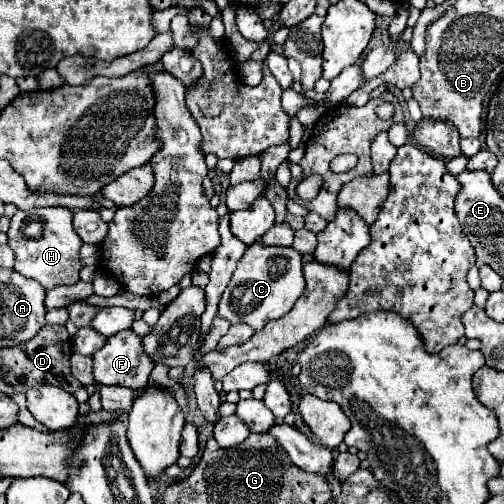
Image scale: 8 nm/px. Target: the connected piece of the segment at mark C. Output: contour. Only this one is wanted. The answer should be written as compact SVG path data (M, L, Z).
M259 241L251 243L243 257L237 261L237 269L229 287L219 301L219 315L229 323L249 323L259 331L267 321L283 317L295 301L303 295L303 263L301 255L293 247L269 247Z

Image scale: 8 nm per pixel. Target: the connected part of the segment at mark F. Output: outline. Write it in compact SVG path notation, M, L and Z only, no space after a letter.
M121 331L121 333L109 337L105 347L93 355L93 375L95 375L95 381L101 385L121 385L121 387L129 387L133 391L143 389L149 383L149 373L153 367L155 367L155 363L145 353L141 337L133 331Z

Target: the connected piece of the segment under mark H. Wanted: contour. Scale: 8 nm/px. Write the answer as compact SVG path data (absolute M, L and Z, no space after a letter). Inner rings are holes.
M45 207L45 209L29 209L21 211L17 209L11 217L11 227L7 231L9 247L15 251L15 269L29 277L39 281L45 289L57 287L57 285L73 285L79 281L79 271L83 267L79 249L81 239L73 231L73 213L65 207ZM37 223L39 233L31 235L27 229Z

